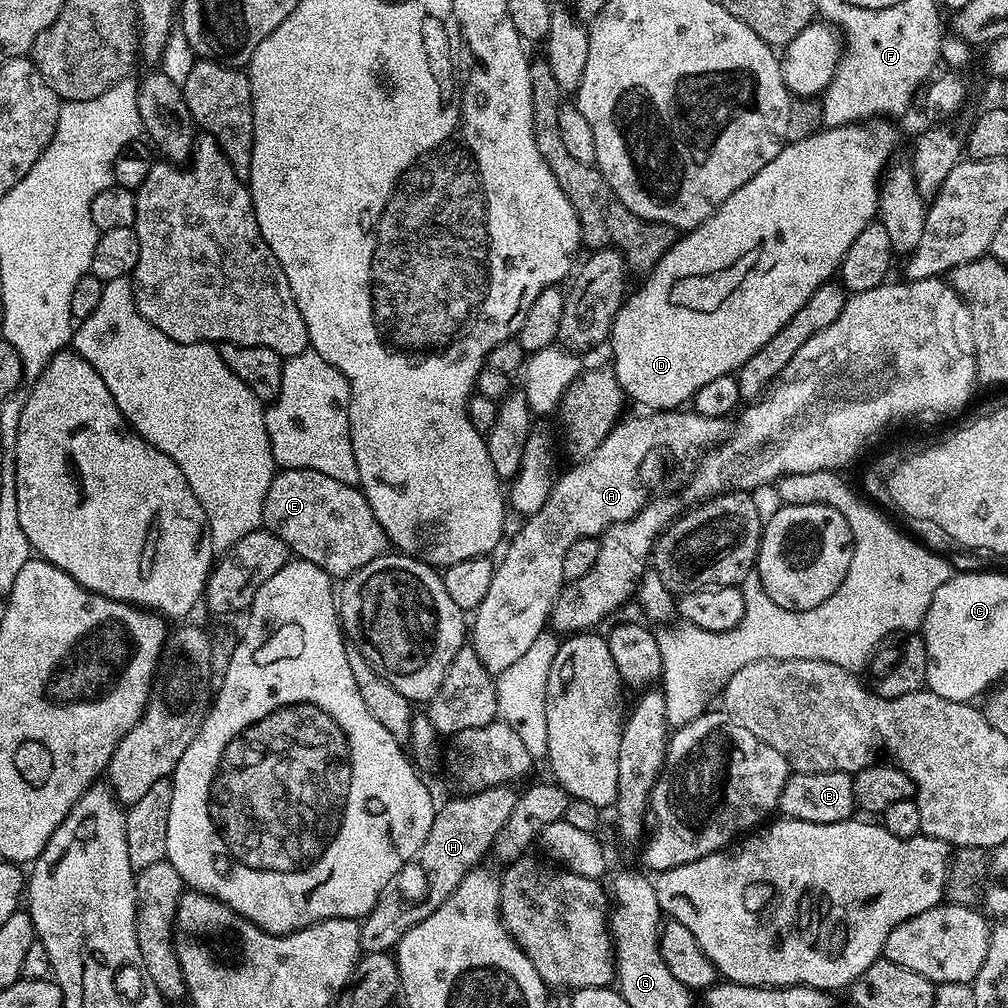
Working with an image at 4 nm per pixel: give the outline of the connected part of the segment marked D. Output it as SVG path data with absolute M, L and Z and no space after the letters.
M876 118L868 123L838 124L814 132L801 141L785 144L778 158L774 158L774 162L766 162L766 166L762 166L762 170L758 170L758 174L754 174L754 178L750 178L746 186L738 186L738 190L734 190L734 194L730 194L730 198L726 198L726 202L722 202L722 206L714 210L709 220L681 235L676 244L666 250L664 257L645 279L649 280L633 296L631 293L625 299L614 318L610 337L610 367L629 401L637 400L638 403L645 404L643 407L648 410L676 410L687 405L693 394L706 386L706 382L739 372L746 358L758 354L758 350L762 350L762 346L766 346L766 342L770 342L770 338L774 338L774 334L778 334L778 330L782 330L782 326L786 326L786 322L790 322L790 318L794 318L794 314L798 314L798 310L806 306L806 298L810 298L810 294L814 294L818 286L829 283L839 273L840 259L846 254L846 250L850 250L854 238L858 238L858 234L862 234L862 230L866 230L866 226L877 219L882 177L893 159L892 151L896 148L896 128L892 124L895 123L884 118Z

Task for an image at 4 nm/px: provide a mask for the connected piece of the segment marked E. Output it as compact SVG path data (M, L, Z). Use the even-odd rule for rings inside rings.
M286 468L277 471L264 499L262 524L267 531L282 538L282 542L286 542L299 559L314 562L333 578L346 578L354 574L359 568L366 566L366 562L374 562L374 558L385 555L387 548L384 547L389 547L390 544L378 518L374 518L363 491L359 487L343 484L334 478L326 478L326 474L318 474L318 470Z

